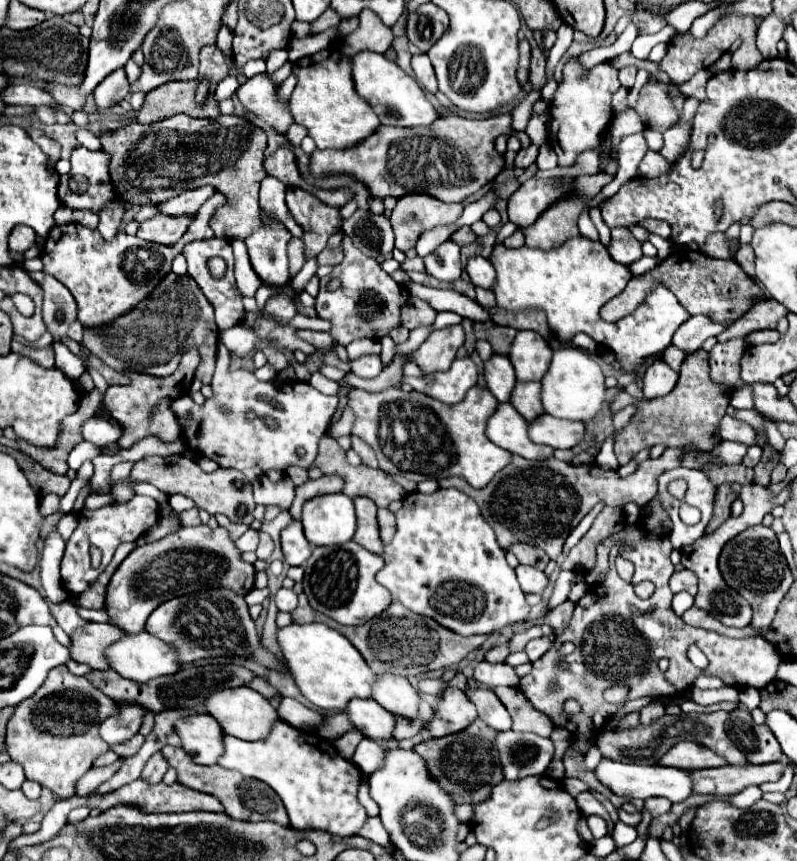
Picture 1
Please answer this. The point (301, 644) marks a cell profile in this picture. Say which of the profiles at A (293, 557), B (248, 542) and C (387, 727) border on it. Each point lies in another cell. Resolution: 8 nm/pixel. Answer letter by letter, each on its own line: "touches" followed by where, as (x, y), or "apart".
A: apart
B: apart
C: touches (356, 697)

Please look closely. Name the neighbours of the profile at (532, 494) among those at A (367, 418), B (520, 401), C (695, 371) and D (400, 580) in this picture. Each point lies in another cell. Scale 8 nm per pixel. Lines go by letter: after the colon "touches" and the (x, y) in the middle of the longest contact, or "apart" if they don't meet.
A: touches (470, 483)
B: apart
C: touches (684, 446)
D: touches (480, 512)

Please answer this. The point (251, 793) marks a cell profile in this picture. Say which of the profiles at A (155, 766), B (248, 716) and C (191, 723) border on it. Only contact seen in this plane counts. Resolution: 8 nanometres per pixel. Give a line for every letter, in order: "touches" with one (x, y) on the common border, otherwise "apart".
A: touches (164, 759)
B: apart
C: touches (194, 761)

